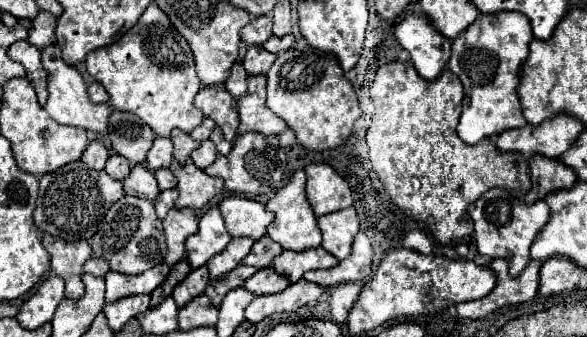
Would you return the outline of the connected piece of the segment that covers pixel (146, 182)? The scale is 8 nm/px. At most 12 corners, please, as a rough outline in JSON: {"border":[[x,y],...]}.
{"border":[[134,166],[124,192],[156,200],[160,188],[152,172]]}

